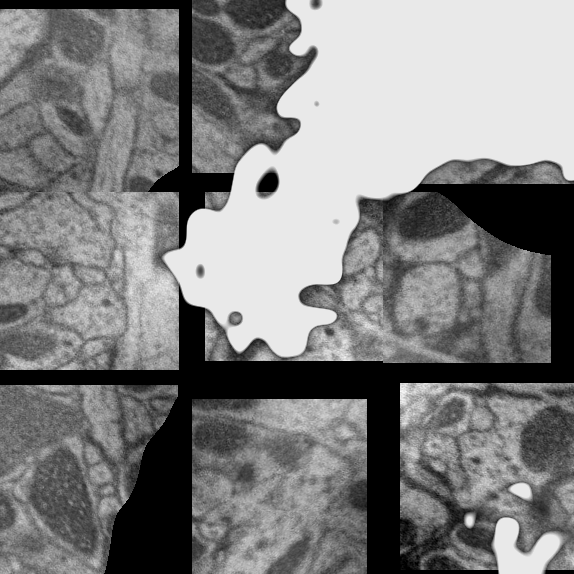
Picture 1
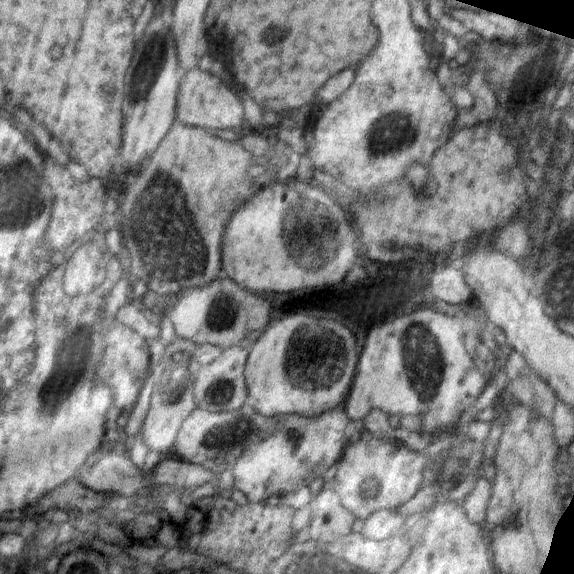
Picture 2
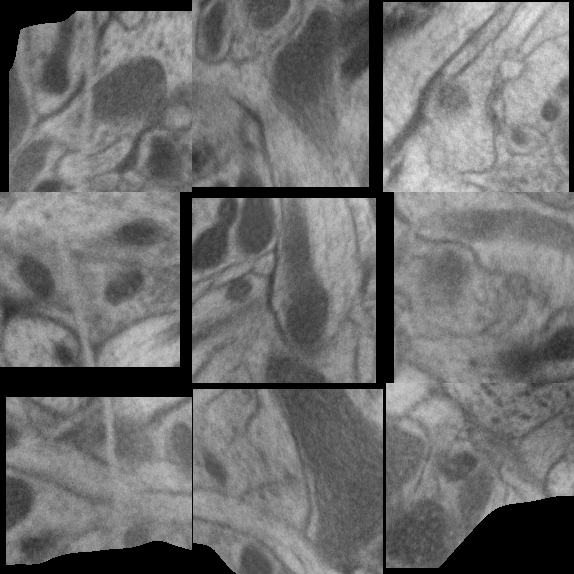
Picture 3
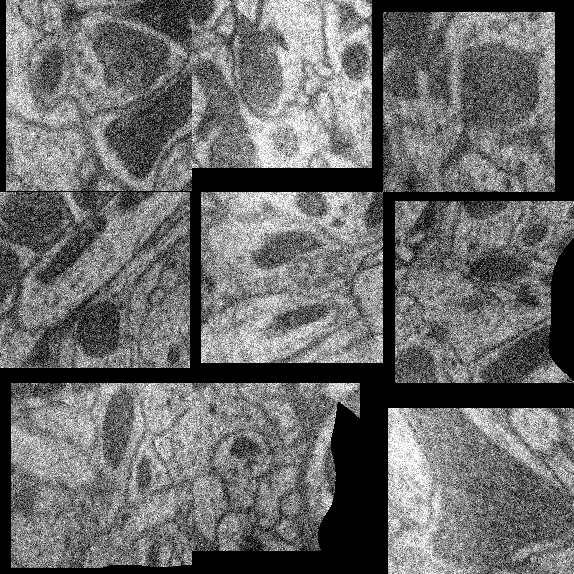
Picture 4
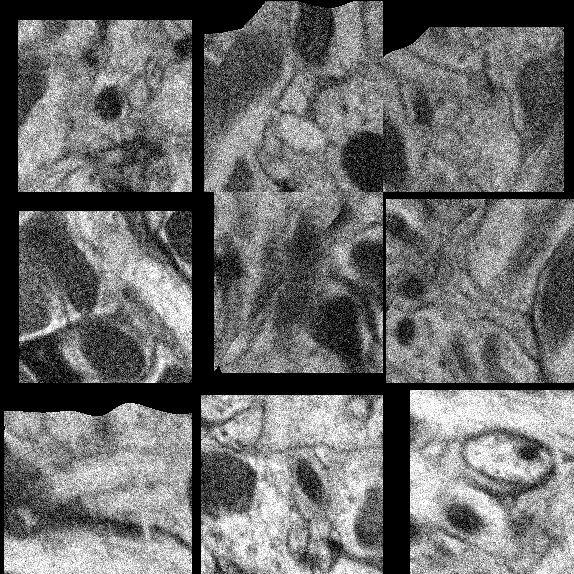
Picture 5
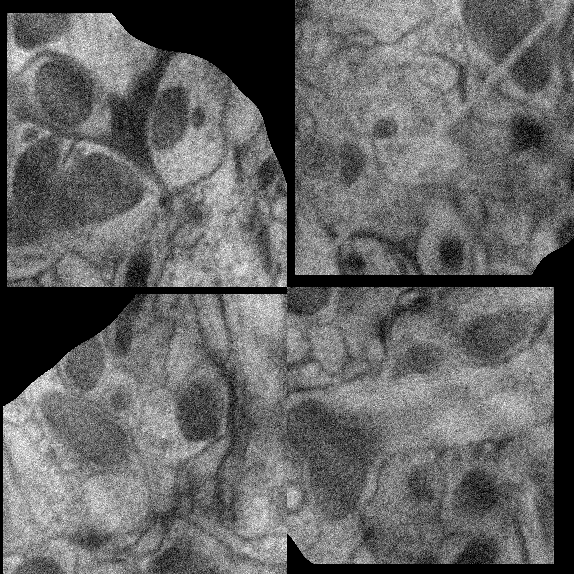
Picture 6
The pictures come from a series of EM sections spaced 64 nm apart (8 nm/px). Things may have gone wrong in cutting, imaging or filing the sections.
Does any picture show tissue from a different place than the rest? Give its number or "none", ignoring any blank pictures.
2

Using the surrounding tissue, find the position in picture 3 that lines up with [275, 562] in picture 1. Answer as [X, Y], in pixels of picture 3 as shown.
[121, 228]

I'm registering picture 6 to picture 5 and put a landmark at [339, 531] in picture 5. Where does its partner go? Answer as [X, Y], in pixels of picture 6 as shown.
[152, 209]

